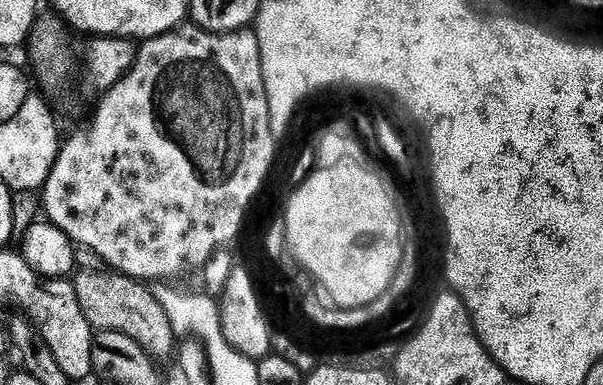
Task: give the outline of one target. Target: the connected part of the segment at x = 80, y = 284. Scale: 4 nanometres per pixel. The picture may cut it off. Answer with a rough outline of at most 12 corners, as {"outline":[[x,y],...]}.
{"outline":[[84,270],[76,299],[93,331],[130,336],[157,363],[178,331],[149,287]]}

